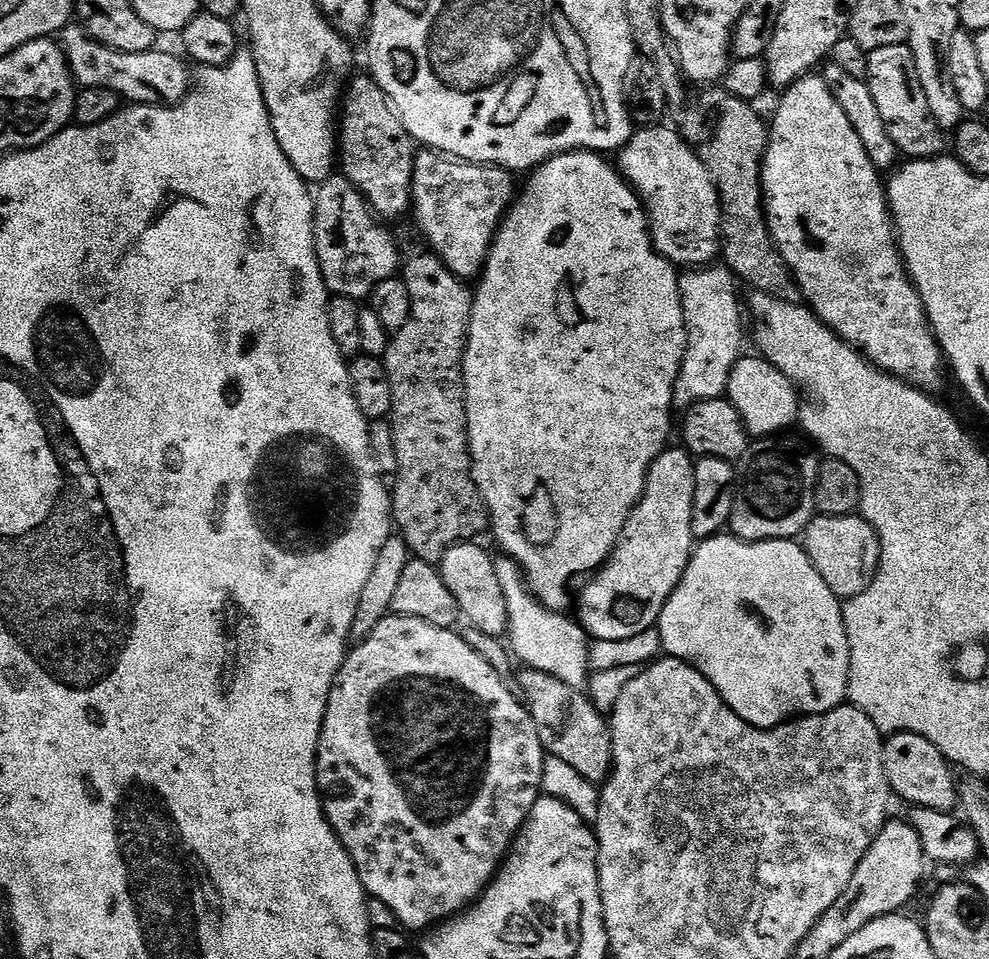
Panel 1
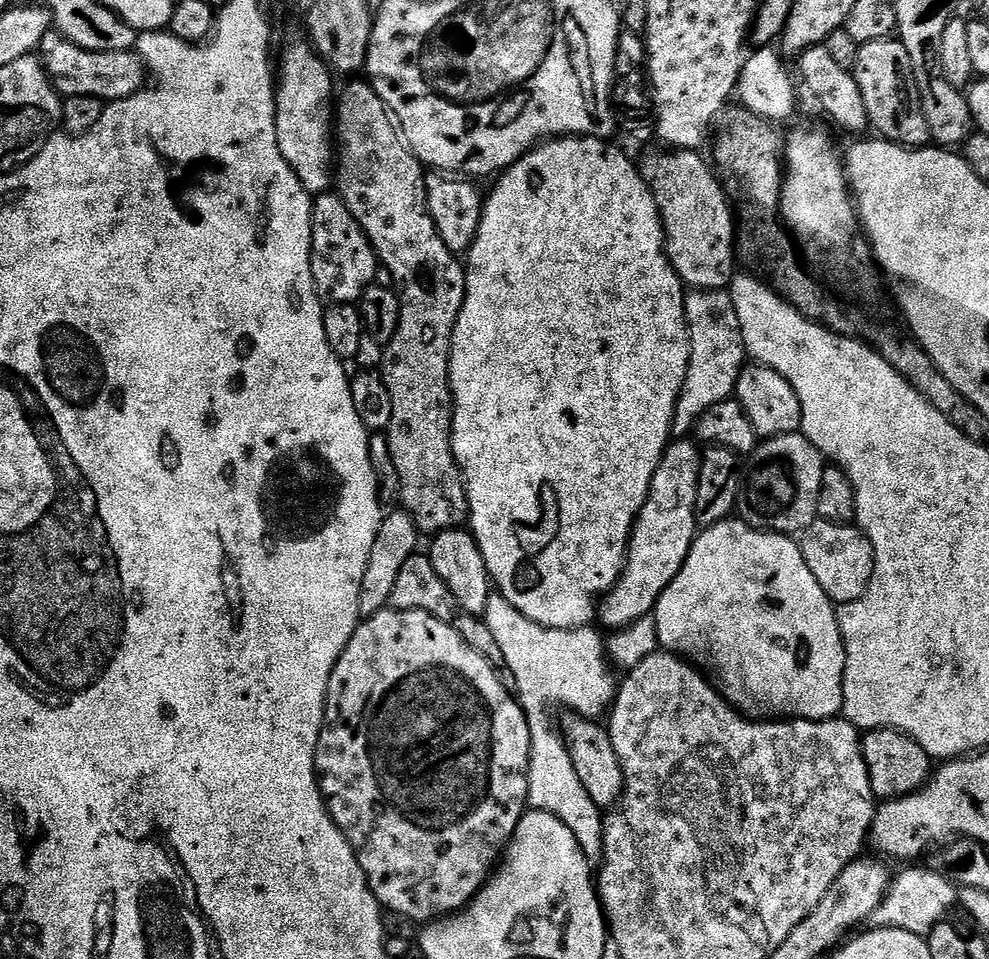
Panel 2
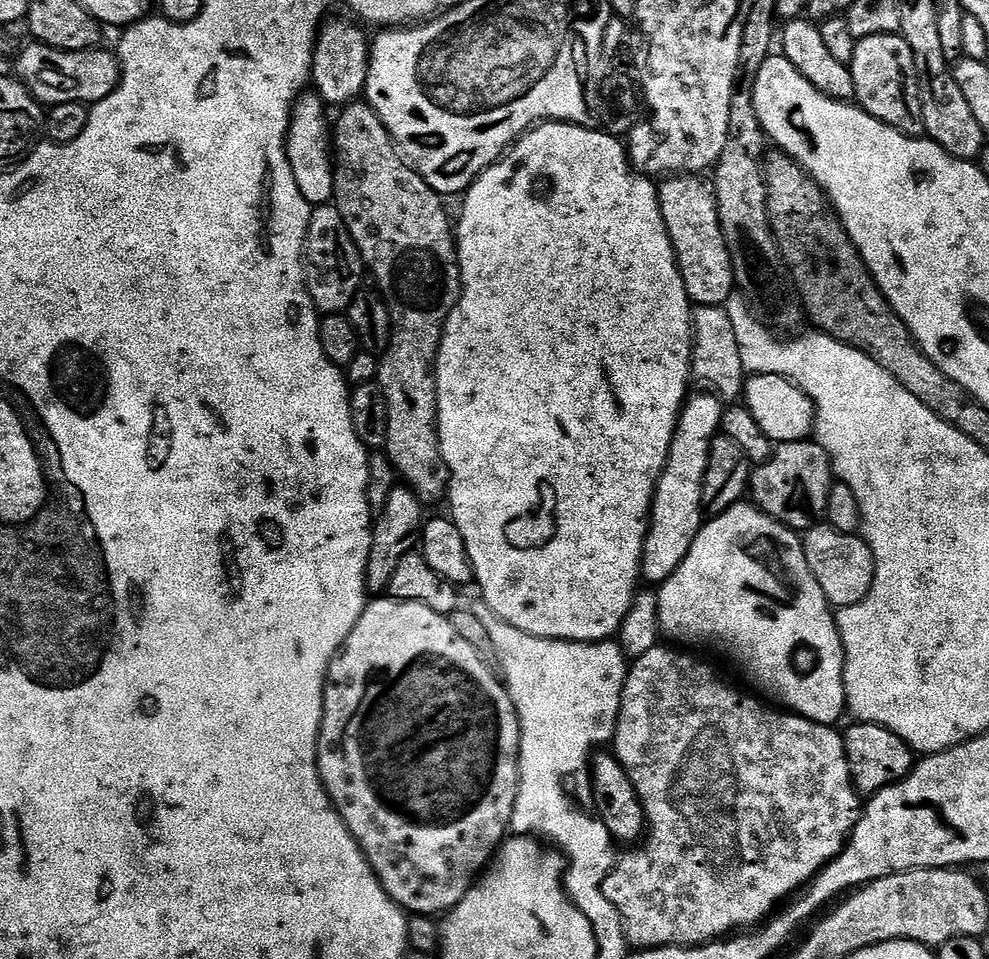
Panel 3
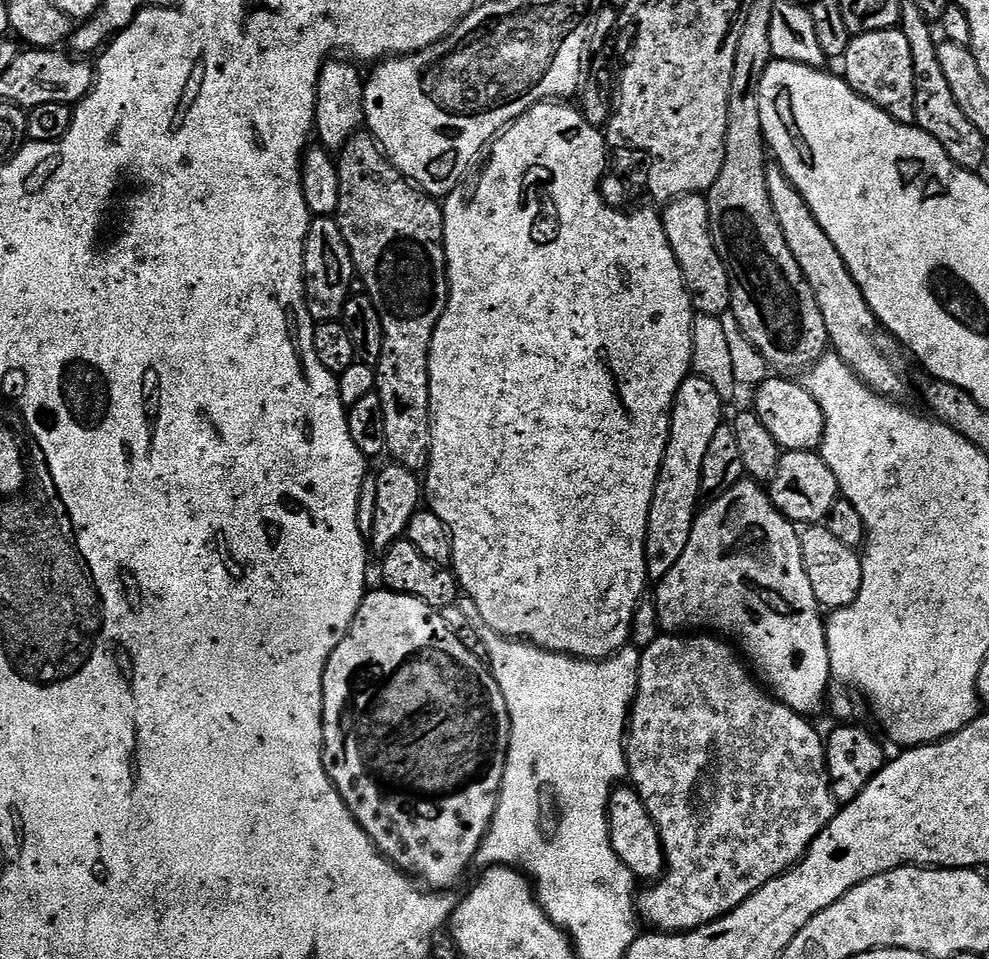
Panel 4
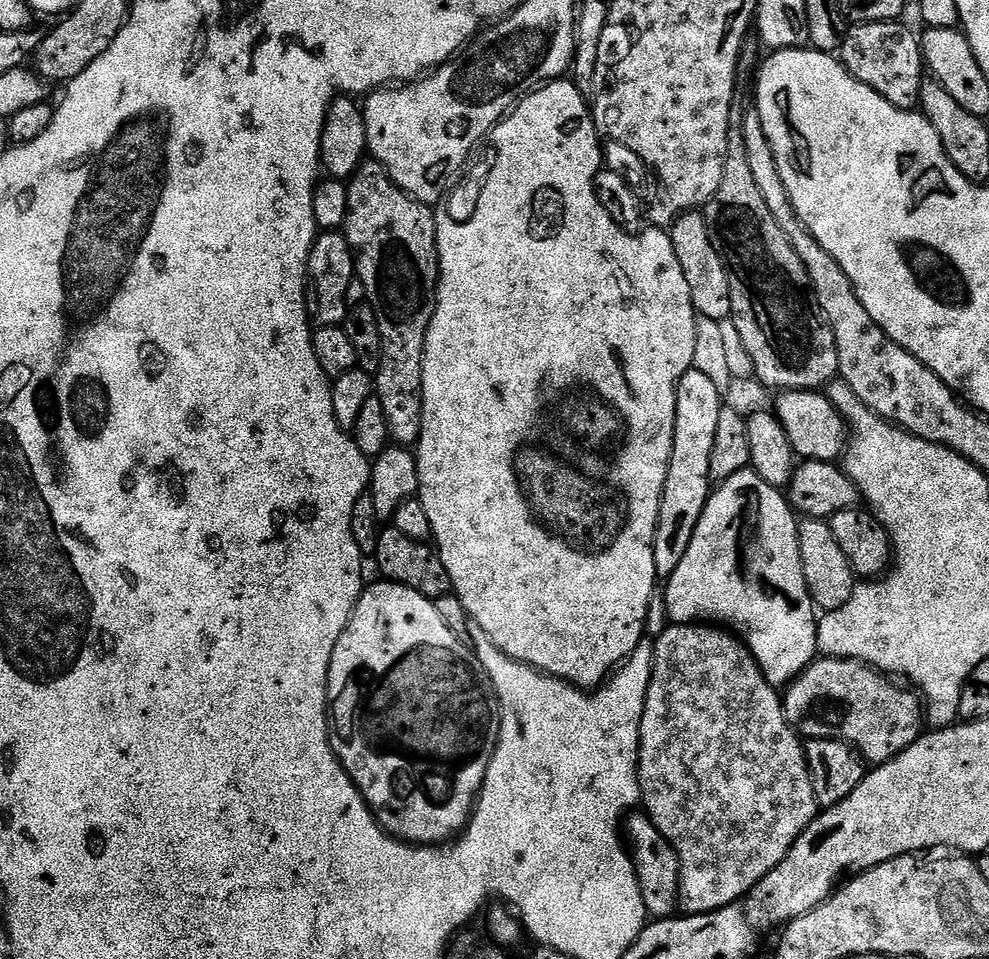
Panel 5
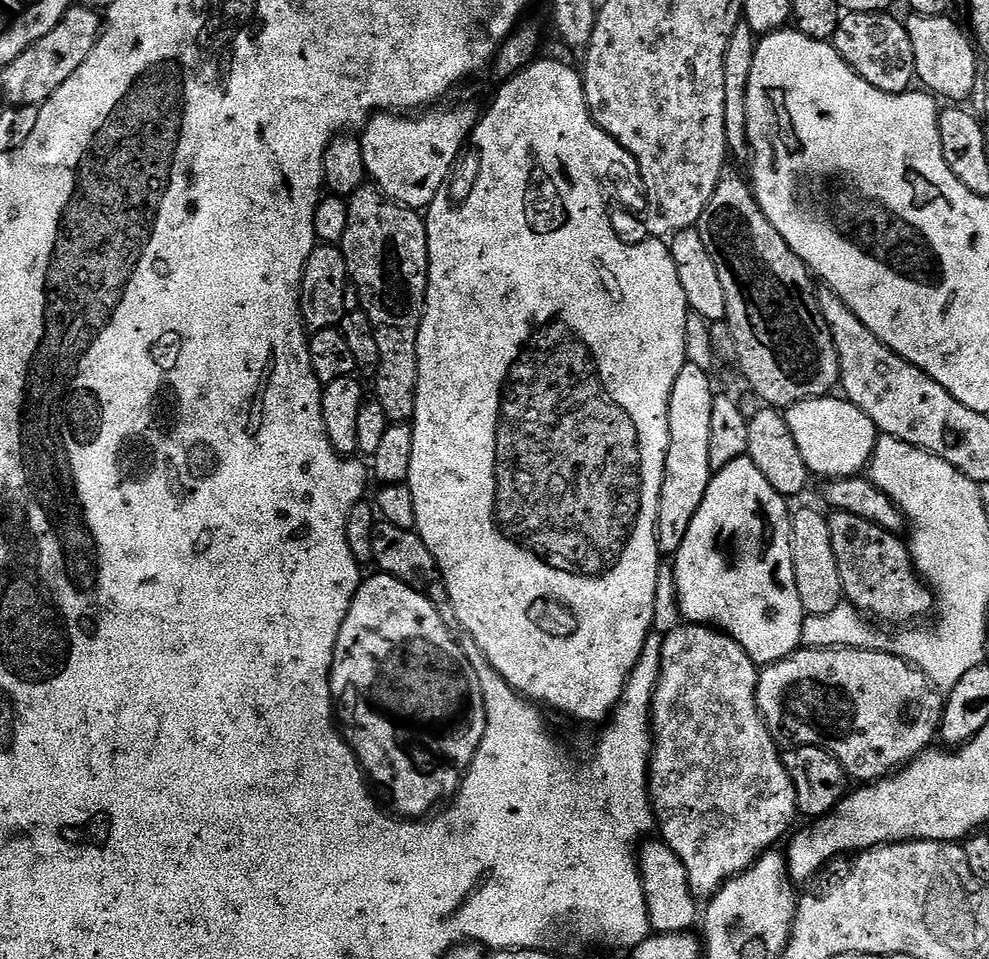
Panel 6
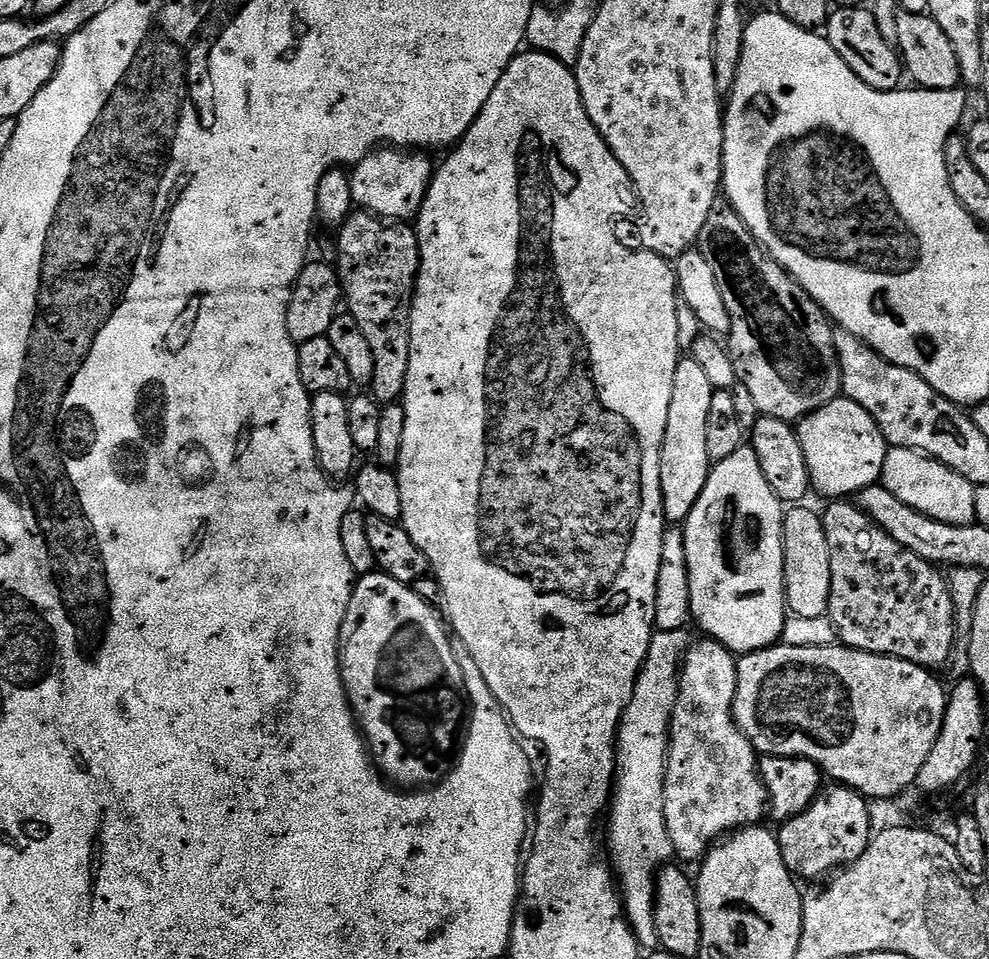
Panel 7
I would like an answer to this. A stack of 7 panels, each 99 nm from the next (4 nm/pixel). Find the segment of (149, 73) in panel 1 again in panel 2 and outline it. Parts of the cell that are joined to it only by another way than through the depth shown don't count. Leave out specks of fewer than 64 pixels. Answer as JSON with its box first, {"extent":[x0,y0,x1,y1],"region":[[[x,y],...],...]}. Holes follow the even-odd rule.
{"extent":[38,30,146,102],"region":[[[50,30],[42,38],[38,52],[42,57],[48,77],[52,79],[52,84],[61,97],[93,96],[99,100],[111,102],[132,96],[146,84],[146,65],[135,51],[91,52],[82,50],[64,39],[59,32]]]}

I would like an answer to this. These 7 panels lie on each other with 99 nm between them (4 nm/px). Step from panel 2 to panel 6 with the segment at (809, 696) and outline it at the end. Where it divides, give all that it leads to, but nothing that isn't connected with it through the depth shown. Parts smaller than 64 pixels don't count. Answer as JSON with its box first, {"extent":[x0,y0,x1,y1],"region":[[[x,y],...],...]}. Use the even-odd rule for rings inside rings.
{"extent":[674,456,805,666],"region":[[[748,456],[738,458],[730,462],[721,472],[713,475],[708,484],[706,494],[702,498],[702,506],[698,506],[698,514],[694,514],[694,522],[690,522],[690,530],[686,530],[686,539],[676,551],[674,567],[676,570],[676,597],[680,603],[680,615],[687,623],[703,624],[711,626],[729,636],[734,642],[738,642],[748,651],[748,656],[757,666],[776,664],[792,656],[800,647],[802,638],[802,626],[804,625],[805,610],[802,606],[802,598],[798,598],[798,582],[794,574],[794,558],[792,557],[792,518],[790,515],[789,501],[780,496],[766,478],[758,471],[758,466]]]}

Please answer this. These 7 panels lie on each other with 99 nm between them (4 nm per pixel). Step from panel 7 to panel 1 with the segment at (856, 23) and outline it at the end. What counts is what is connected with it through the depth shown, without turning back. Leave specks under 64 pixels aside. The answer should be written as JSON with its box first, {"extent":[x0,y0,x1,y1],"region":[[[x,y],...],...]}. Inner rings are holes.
{"extent":[864,43,945,160],"region":[[[907,43],[882,46],[882,50],[868,53],[864,80],[878,106],[878,118],[882,118],[882,122],[886,124],[886,134],[894,138],[894,146],[901,157],[908,160],[932,160],[945,151],[945,129],[940,128],[930,114],[922,82],[918,82],[914,54]]]}

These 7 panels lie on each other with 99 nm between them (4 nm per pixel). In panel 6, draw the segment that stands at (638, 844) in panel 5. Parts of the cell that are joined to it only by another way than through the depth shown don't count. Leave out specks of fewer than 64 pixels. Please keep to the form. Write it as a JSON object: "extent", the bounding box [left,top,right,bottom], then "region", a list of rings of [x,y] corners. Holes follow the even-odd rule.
{"extent":[638,839,698,936],"region":[[[649,839],[638,852],[640,877],[644,887],[646,910],[652,923],[652,932],[661,936],[692,932],[695,924],[696,927],[698,924],[698,912],[696,916],[698,897],[692,893],[688,871],[682,858],[678,858],[678,854],[674,854],[674,850],[670,850],[670,846],[665,844],[663,839],[655,839]]]}

